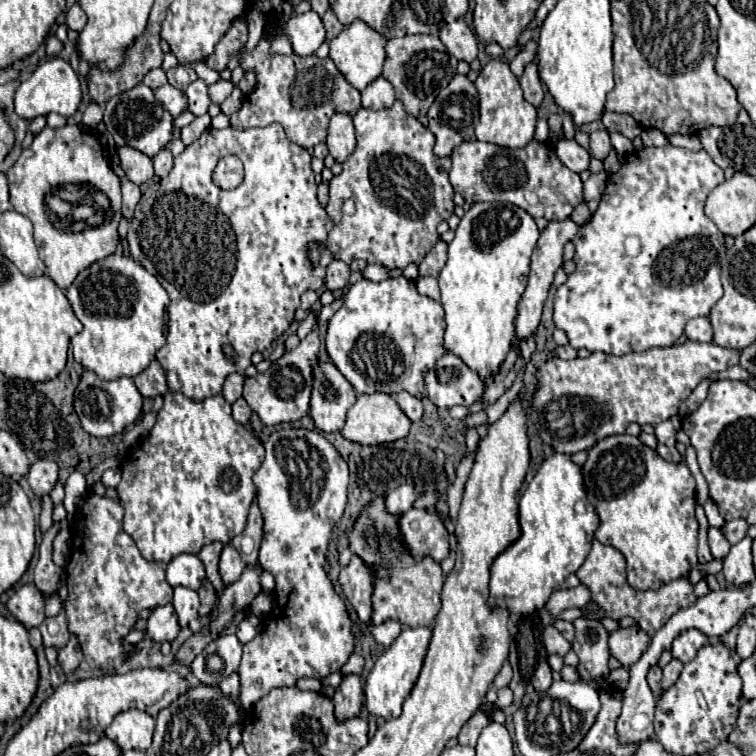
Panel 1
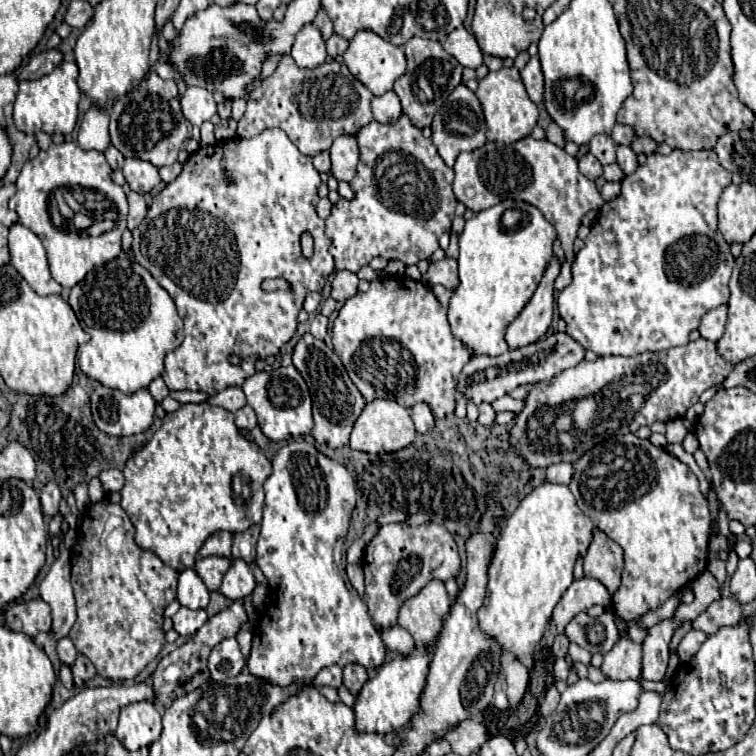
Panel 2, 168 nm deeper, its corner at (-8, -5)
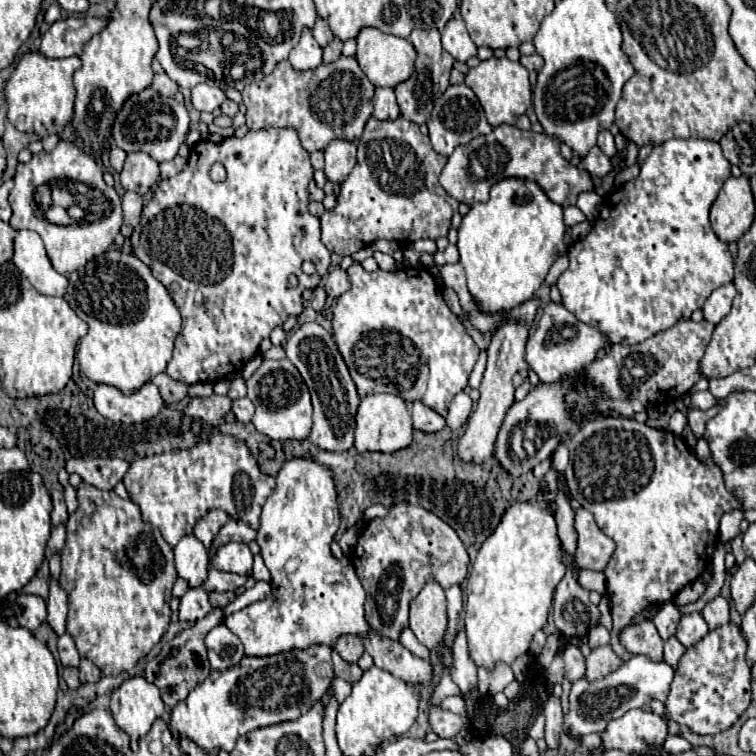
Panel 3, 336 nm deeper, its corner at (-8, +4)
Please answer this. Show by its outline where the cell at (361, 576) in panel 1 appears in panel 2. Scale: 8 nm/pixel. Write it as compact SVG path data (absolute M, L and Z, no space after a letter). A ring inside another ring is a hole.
M390 523L380 527L368 543L362 569L366 583L364 599L376 627L382 631L396 625L398 611L404 601L414 597L432 579L448 581L458 577L460 557L454 537L442 525L424 523L418 527L408 527L404 523Z

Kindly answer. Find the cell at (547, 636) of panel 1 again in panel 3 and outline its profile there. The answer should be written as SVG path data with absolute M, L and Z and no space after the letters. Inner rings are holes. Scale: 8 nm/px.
M596 626L588 632L588 644L590 648L596 648L596 646L602 646L608 642L608 636L606 636L606 628L604 626Z

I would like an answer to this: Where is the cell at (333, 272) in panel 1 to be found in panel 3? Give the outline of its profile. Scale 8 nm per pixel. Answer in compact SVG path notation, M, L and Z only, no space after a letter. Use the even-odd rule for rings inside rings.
M340 266L334 268L334 270L328 274L324 288L326 288L326 294L328 294L330 298L338 298L338 296L342 296L342 294L348 292L348 288L350 288L348 272L346 272L344 268L340 268Z

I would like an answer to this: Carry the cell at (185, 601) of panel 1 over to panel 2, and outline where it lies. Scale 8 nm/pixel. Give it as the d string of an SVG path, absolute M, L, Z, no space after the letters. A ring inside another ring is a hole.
M194 567L180 571L178 577L178 601L180 605L188 609L204 609L208 605L210 591L206 589L204 581L200 581L200 575Z

